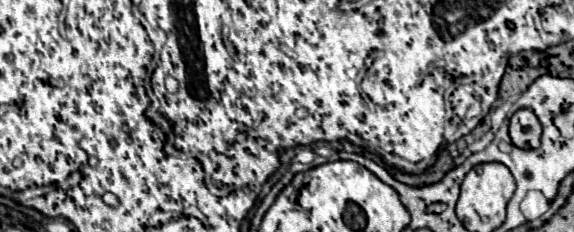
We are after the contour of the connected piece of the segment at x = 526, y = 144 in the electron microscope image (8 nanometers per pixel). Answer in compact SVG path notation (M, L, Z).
M518 110L510 118L510 138L518 148L538 148L540 146L542 126L532 110Z

